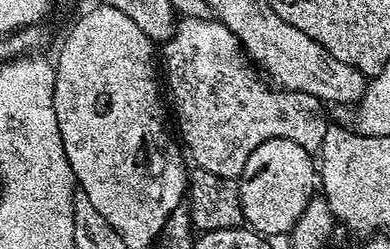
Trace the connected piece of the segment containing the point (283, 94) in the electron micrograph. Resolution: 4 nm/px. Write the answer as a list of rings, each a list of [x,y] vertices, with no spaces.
[[[181,17],[173,36],[160,46],[160,60],[165,60],[163,81],[173,92],[177,112],[176,132],[191,161],[193,156],[192,164],[211,171],[211,175],[237,179],[251,151],[267,139],[291,139],[291,143],[316,154],[331,124],[330,118],[325,118],[326,106],[315,95],[270,87],[248,60],[240,61],[233,54],[232,48],[227,26],[200,17]]]

